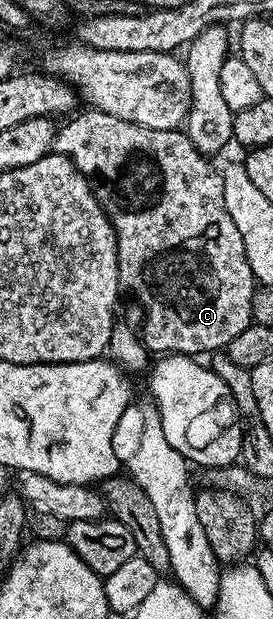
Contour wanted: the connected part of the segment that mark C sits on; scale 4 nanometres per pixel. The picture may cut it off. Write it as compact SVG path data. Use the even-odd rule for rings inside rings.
M90 108L84 109L84 114L76 113L74 116L68 117L64 126L60 125L55 134L55 144L53 147L54 153L63 154L69 158L76 166L76 168L86 176L92 176L96 174L99 177L99 182L103 187L98 187L97 197L103 207L103 213L107 215L108 220L111 222L111 227L115 230L115 239L117 240L117 268L119 269L119 284L124 291L127 290L136 298L137 301L143 305L143 330L141 326L141 337L143 339L144 346L148 351L159 353L159 356L168 354L185 354L188 356L204 356L210 355L212 352L222 351L233 340L233 336L241 336L241 332L245 332L245 328L249 328L253 325L253 319L251 313L253 312L253 300L255 299L255 292L257 289L257 283L255 280L255 273L253 268L249 264L249 260L245 256L245 244L241 240L241 232L237 232L237 224L233 224L233 216L229 216L229 212L225 208L225 188L223 187L223 175L218 169L214 170L211 167L212 159L208 155L203 154L197 149L193 143L187 138L186 133L182 129L177 130L154 130L153 128L145 128L144 126L138 126L137 124L129 124L125 120L117 120L117 116L109 116L105 112L100 110L93 110Z

